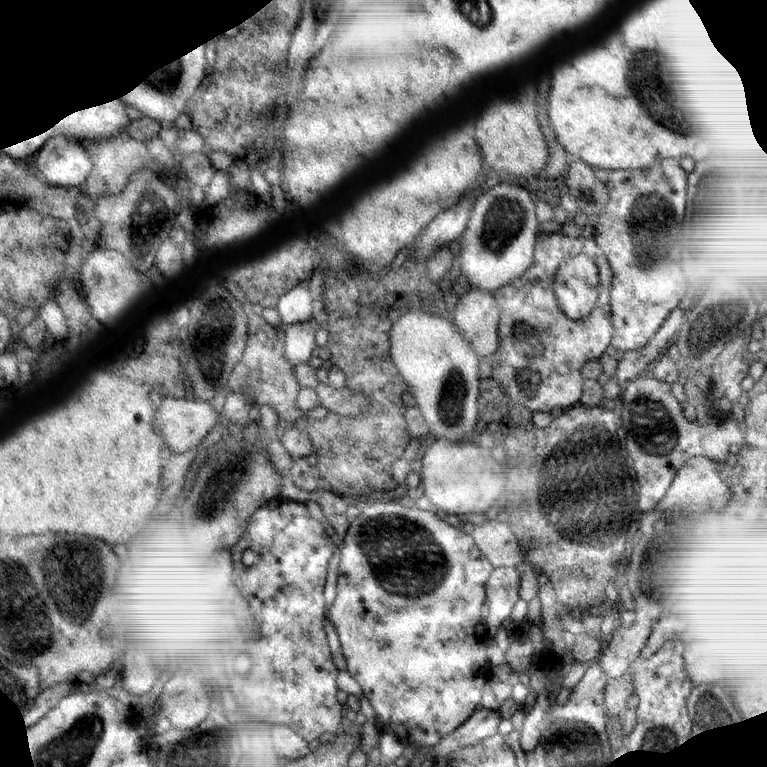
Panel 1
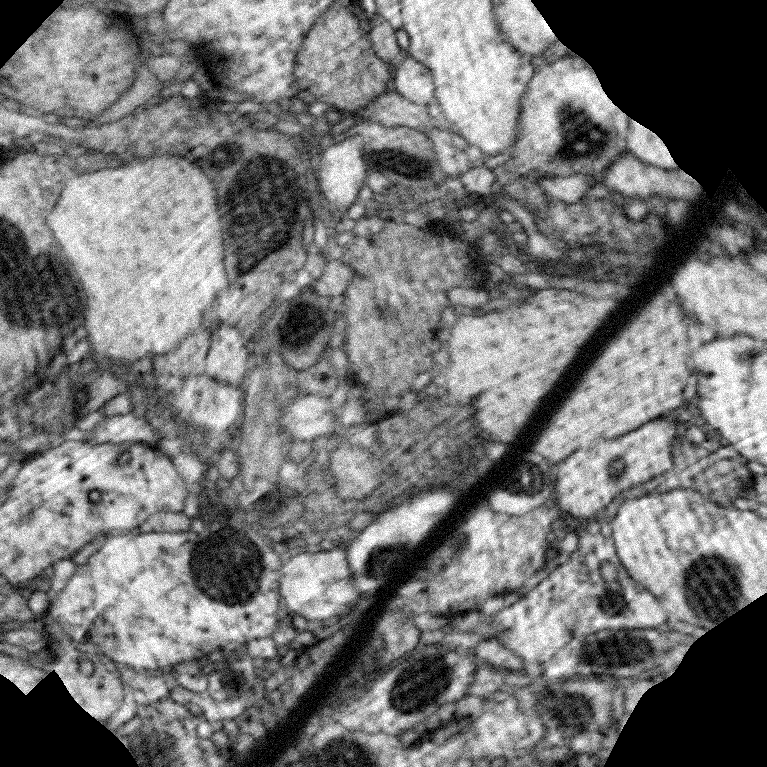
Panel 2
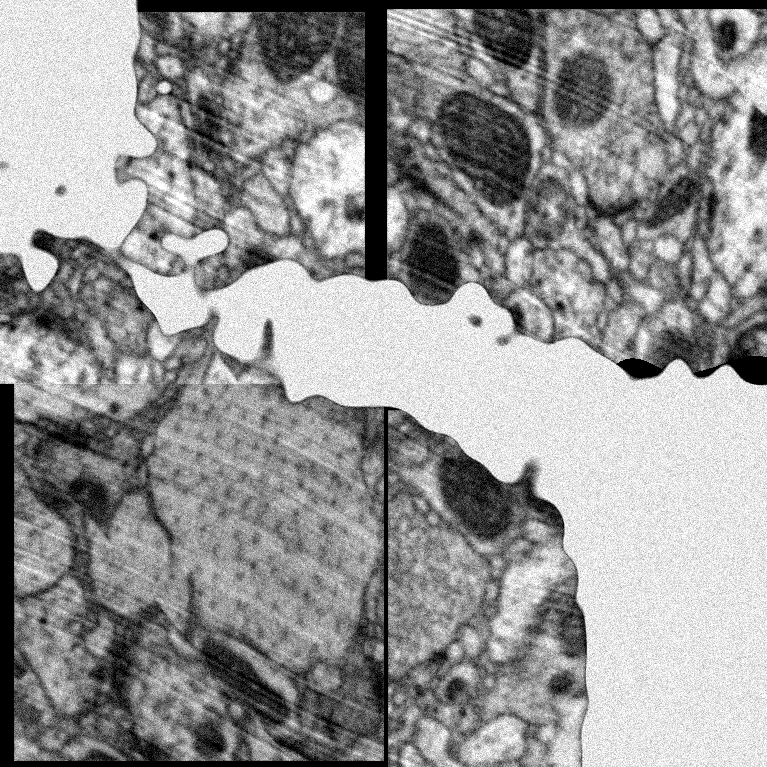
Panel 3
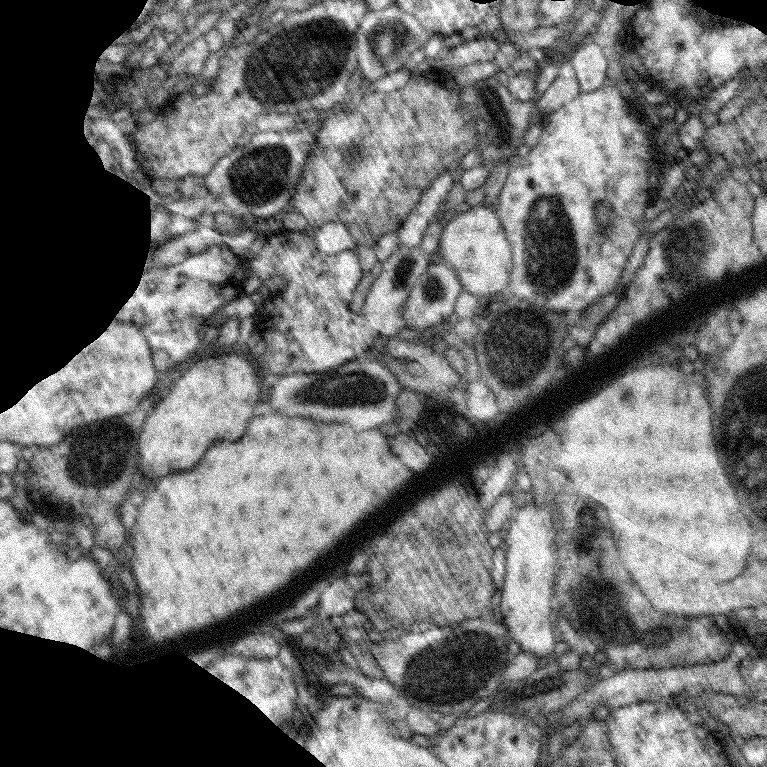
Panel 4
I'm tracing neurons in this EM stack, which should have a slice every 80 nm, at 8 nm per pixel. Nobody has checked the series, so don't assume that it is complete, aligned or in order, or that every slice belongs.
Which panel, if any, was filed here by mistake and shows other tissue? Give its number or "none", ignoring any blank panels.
none

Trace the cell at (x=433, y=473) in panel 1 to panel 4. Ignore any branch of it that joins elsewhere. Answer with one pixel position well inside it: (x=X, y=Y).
(x=475, y=244)

